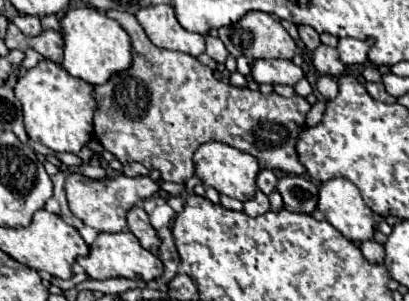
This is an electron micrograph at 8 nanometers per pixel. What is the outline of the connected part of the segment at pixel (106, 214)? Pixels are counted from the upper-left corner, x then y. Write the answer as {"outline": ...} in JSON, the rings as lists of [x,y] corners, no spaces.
{"outline":[[[78,172],[66,178],[66,196],[74,216],[78,216],[86,226],[96,228],[98,232],[122,232],[126,230],[126,214],[140,200],[148,200],[158,192],[158,184],[148,176],[128,178],[124,174],[116,174],[116,178],[90,180]]]}

